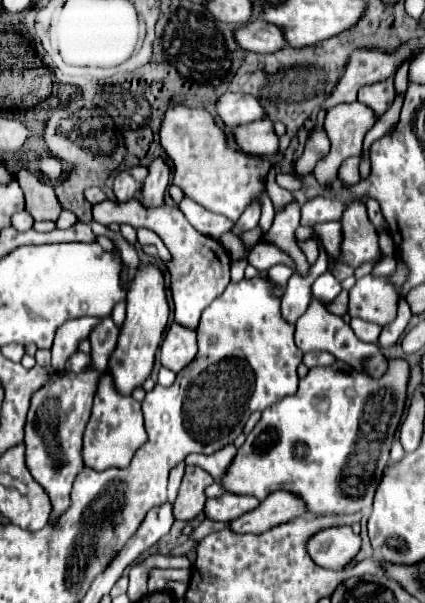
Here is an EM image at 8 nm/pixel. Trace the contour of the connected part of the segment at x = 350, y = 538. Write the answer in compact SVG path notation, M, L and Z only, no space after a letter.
M351 526L325 528L307 540L307 552L313 558L313 562L323 566L323 568L329 568L329 570L343 570L357 556L359 546L361 546L361 538L357 534L353 534Z

